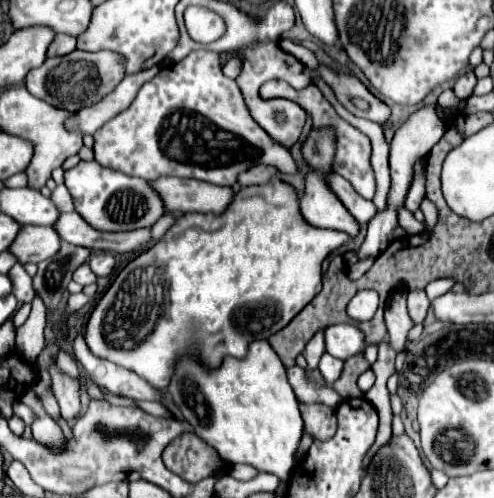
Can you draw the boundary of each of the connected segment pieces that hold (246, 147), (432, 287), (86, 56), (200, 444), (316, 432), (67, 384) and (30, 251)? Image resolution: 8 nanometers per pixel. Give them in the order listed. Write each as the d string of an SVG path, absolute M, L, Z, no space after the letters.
M194 50L178 64L164 66L154 80L146 82L138 90L134 102L124 112L110 118L94 134L94 156L96 162L106 168L114 168L128 176L140 176L146 180L178 176L204 180L218 186L234 186L236 178L256 164L276 166L284 174L298 174L298 164L294 162L290 150L272 140L252 120L236 82L222 74L220 56L206 50Z
M436 278L436 280L432 280L424 290L426 290L428 298L436 298L436 296L446 294L454 284L456 284L456 280L452 280L452 278L442 278L442 280Z
M74 50L62 58L46 58L42 66L30 70L26 76L26 88L32 96L50 102L56 108L76 112L76 108L88 108L104 100L126 76L126 60L112 52L82 52Z
M182 434L172 440L166 446L162 460L168 470L178 474L186 482L198 482L224 468L224 462L216 454L216 450L212 450L196 434Z
M300 404L300 410L302 410L306 432L310 432L318 440L332 438L334 426L336 426L334 408L328 408L328 406L322 406L322 404L316 404L316 406Z
M52 364L48 368L50 376L52 376L52 386L56 392L56 400L60 404L60 414L66 420L72 420L78 416L80 410L80 382L76 378L68 378L64 372L56 370L56 366Z
M24 226L12 242L10 252L18 258L20 264L26 262L42 262L48 258L54 258L56 250L60 250L62 240L56 234L56 228L52 226Z

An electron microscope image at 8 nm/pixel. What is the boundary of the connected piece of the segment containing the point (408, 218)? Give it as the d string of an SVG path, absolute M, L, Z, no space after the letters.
M404 206L398 208L398 222L400 222L400 226L402 226L408 234L416 234L416 232L422 232L422 230L426 228L426 224L418 222L412 214L408 214L408 210L406 210Z

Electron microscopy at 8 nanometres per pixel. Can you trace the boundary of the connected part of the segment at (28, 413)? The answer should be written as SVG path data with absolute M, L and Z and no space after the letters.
M16 400L16 402L14 402L14 414L16 414L18 418L22 418L26 424L32 424L32 420L34 420L32 410L30 410L26 404L22 404L20 400Z

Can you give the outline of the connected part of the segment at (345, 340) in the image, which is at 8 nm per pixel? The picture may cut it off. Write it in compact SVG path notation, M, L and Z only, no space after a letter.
M334 324L326 328L326 352L348 360L350 356L362 354L368 348L364 332L358 330L354 324Z

